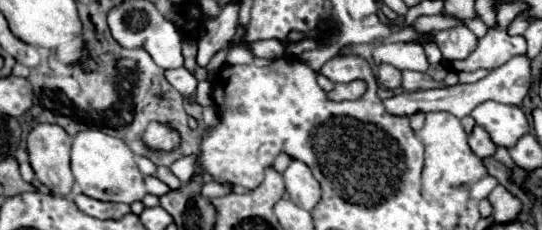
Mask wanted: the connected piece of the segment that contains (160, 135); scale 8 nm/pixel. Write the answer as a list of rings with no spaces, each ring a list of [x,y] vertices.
[[[151,122],[143,132],[143,144],[155,152],[171,152],[181,144],[181,136],[169,124]]]

